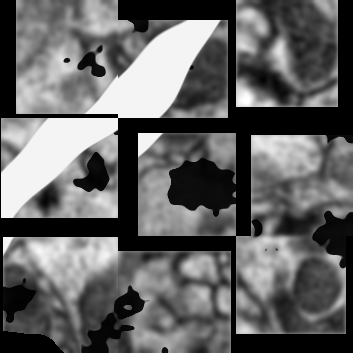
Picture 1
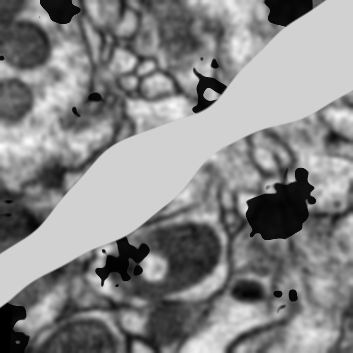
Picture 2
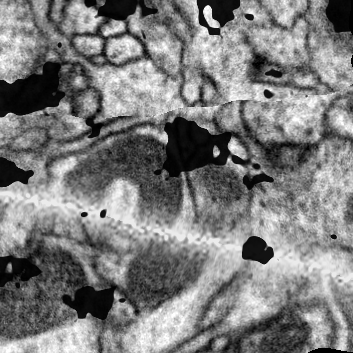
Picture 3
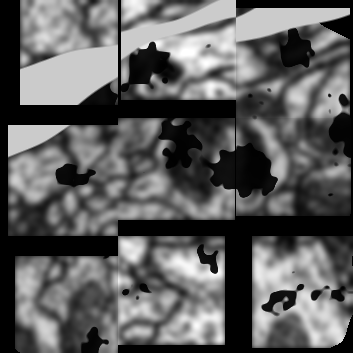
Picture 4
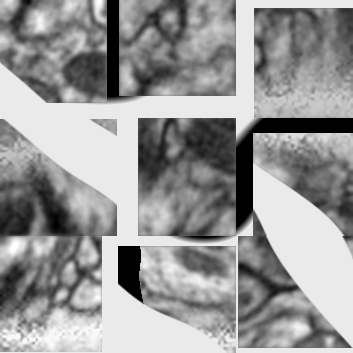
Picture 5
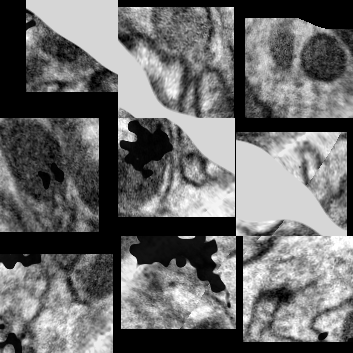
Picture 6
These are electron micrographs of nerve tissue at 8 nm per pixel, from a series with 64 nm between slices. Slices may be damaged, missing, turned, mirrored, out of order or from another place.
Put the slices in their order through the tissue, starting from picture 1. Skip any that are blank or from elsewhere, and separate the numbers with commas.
1, 5, 6, 3, 2, 4

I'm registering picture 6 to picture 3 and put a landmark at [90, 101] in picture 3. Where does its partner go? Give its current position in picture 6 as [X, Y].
[194, 172]

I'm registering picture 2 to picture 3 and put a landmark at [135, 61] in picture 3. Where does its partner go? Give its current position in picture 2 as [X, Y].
[166, 95]

